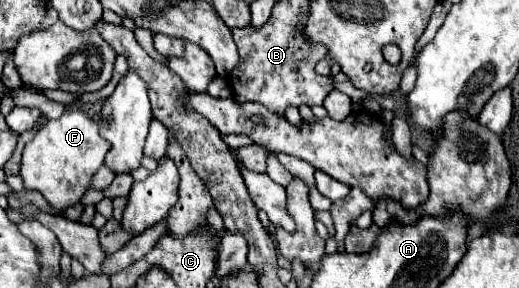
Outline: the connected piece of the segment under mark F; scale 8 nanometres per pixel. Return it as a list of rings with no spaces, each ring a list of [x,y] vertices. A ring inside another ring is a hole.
[[[68,107],[62,117],[50,119],[24,147],[20,177],[26,189],[38,189],[52,207],[64,209],[82,199],[92,175],[104,165],[108,149],[110,143],[100,137],[98,123],[82,109]]]

